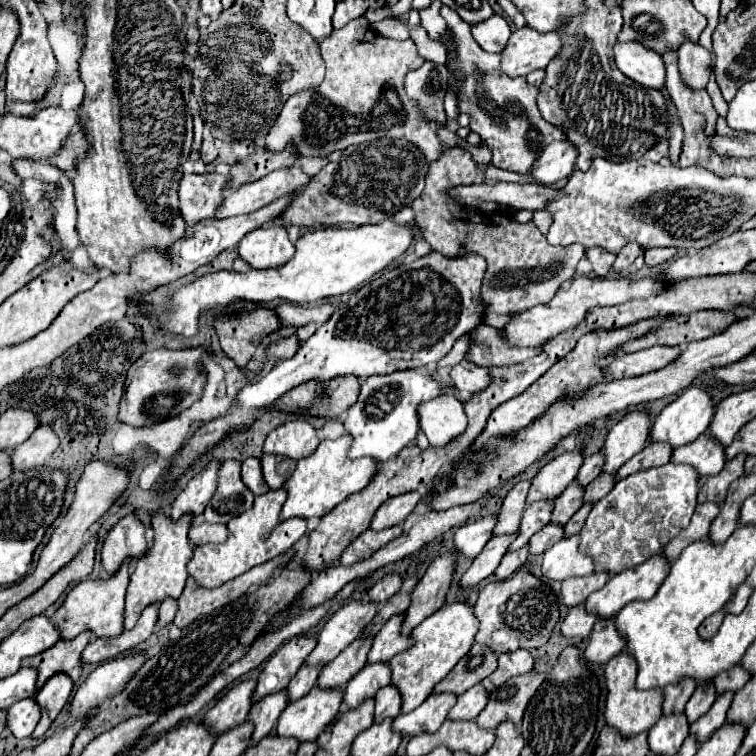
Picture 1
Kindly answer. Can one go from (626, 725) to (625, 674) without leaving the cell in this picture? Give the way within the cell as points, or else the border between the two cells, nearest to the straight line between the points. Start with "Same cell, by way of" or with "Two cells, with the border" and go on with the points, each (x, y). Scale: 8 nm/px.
Same cell, by way of (617, 712)

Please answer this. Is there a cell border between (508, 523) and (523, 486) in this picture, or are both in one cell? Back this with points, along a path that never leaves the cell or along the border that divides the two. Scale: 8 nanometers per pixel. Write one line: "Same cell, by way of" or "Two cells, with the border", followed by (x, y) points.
Same cell, by way of (514, 505)

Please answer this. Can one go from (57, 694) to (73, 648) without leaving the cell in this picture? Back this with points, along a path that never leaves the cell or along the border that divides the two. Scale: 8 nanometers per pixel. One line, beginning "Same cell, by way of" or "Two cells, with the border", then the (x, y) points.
Two cells, with the border (37, 691), (53, 675), (59, 673), (70, 677), (76, 686)

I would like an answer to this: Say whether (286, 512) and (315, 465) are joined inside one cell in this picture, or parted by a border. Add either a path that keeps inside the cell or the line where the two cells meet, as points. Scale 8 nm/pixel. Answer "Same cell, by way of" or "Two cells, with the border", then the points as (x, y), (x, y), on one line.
Same cell, by way of (313, 480)

